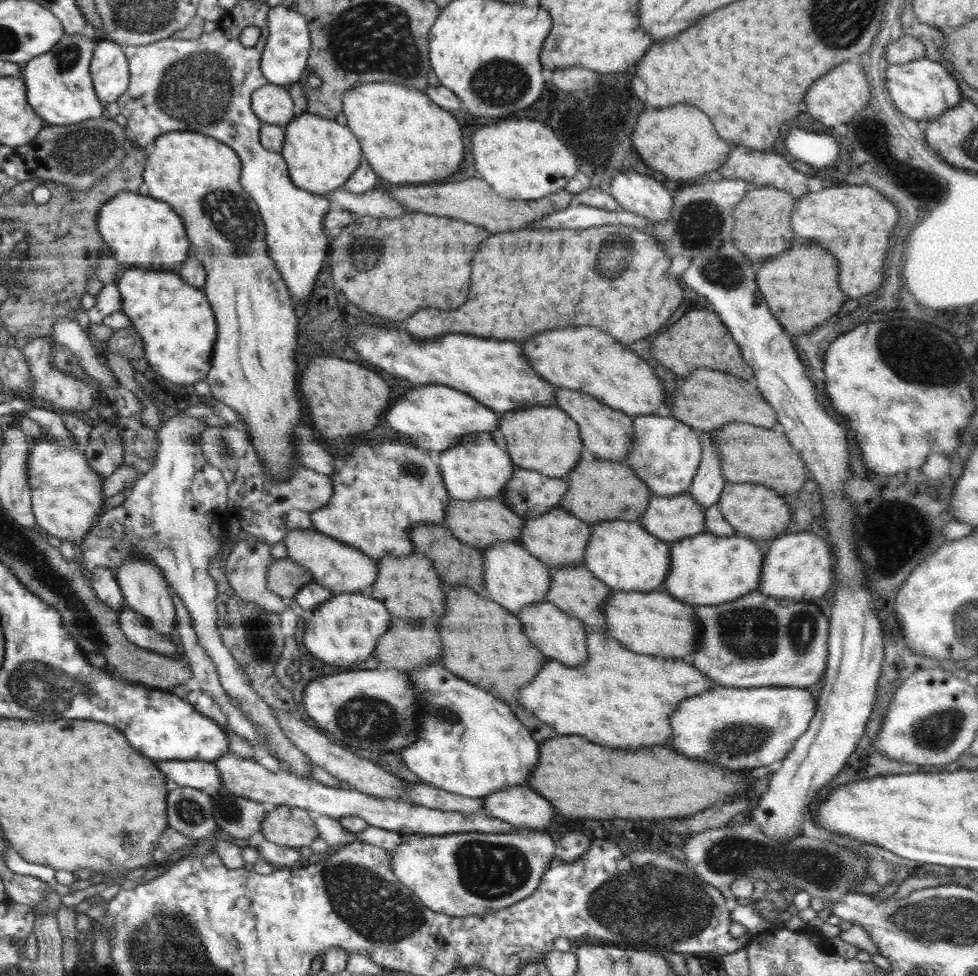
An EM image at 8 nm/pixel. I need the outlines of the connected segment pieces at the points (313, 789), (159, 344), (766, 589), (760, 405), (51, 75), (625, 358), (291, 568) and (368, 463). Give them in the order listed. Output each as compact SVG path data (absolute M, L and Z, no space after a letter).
M233 753L220 757L215 761L215 764L218 773L220 773L223 792L256 801L262 804L267 812L280 805L294 806L295 808L307 809L309 812L315 811L338 820L342 816L358 816L369 826L386 831L422 833L426 835L472 832L512 833L517 828L500 818L487 816L484 811L468 815L458 811L442 811L419 806L412 803L412 801L378 798L355 789L342 790L340 787L326 786L314 779L296 777L293 773L286 773L284 770L274 773L257 763L256 759L238 758Z
M122 263L118 265L120 270L114 284L120 294L121 312L128 316L131 326L142 338L145 358L154 372L174 384L194 384L206 380L217 338L217 322L203 289L188 285L178 271L146 271Z
M810 532L786 533L774 539L769 552L765 554L760 575L758 592L769 597L789 599L791 601L810 601L822 598L832 584L832 562L828 546L822 538L810 534Z
M697 368L686 380L676 380L676 392L670 394L670 400L672 408L668 413L697 432L720 430L731 422L745 422L772 429L777 422L775 411L765 402L761 392L745 378L708 368Z
M65 33L60 46L56 46L52 54L41 54L40 57L20 65L28 104L50 125L77 124L102 116L102 104L95 91L91 70L88 70L94 45L94 38Z
M592 326L550 330L538 334L532 340L526 340L524 354L532 370L557 388L585 392L629 417L666 412L667 394L660 380L656 384L654 370L632 350L626 350L620 342L616 342L602 330L596 330Z
M288 558L275 559L267 572L268 590L284 598L294 597L305 585L313 581L313 576L303 566Z
M363 442L344 460L344 467L330 474L333 484L332 498L322 508L311 514L313 528L336 540L362 551L372 560L378 561L387 554L408 556L414 553L411 528L421 522L443 524L449 496L439 469L428 452L412 446L413 442Z

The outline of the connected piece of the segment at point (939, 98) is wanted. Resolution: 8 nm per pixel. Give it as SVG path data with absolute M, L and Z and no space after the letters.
M925 56L900 65L890 65L886 69L886 86L896 108L905 117L924 122L940 116L944 110L955 107L960 102L960 88L946 68Z

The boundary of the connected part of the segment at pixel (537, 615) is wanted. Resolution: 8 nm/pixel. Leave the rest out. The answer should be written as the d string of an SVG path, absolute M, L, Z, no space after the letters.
M546 600L525 606L518 614L525 635L548 659L554 659L566 666L582 666L588 660L587 633L583 620L566 614L555 604Z

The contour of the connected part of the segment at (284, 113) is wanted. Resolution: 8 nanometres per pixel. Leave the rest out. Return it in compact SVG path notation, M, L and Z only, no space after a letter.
M268 82L252 93L251 107L262 123L285 126L295 116L287 87Z

